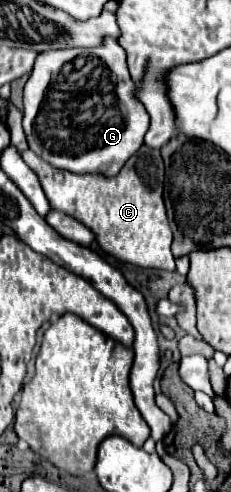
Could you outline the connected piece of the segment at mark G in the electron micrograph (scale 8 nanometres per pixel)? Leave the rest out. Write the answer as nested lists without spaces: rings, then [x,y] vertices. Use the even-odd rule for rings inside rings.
[[[105,38],[103,46],[99,48],[65,48],[39,54],[25,84],[23,104],[23,128],[27,134],[29,148],[49,164],[63,170],[71,170],[75,174],[115,176],[121,166],[141,148],[143,136],[149,130],[149,114],[135,98],[135,84],[127,70],[127,54],[113,38]],[[87,60],[91,68],[85,68],[83,72],[81,64]],[[67,64],[73,64],[75,70],[63,72],[63,66]]]

